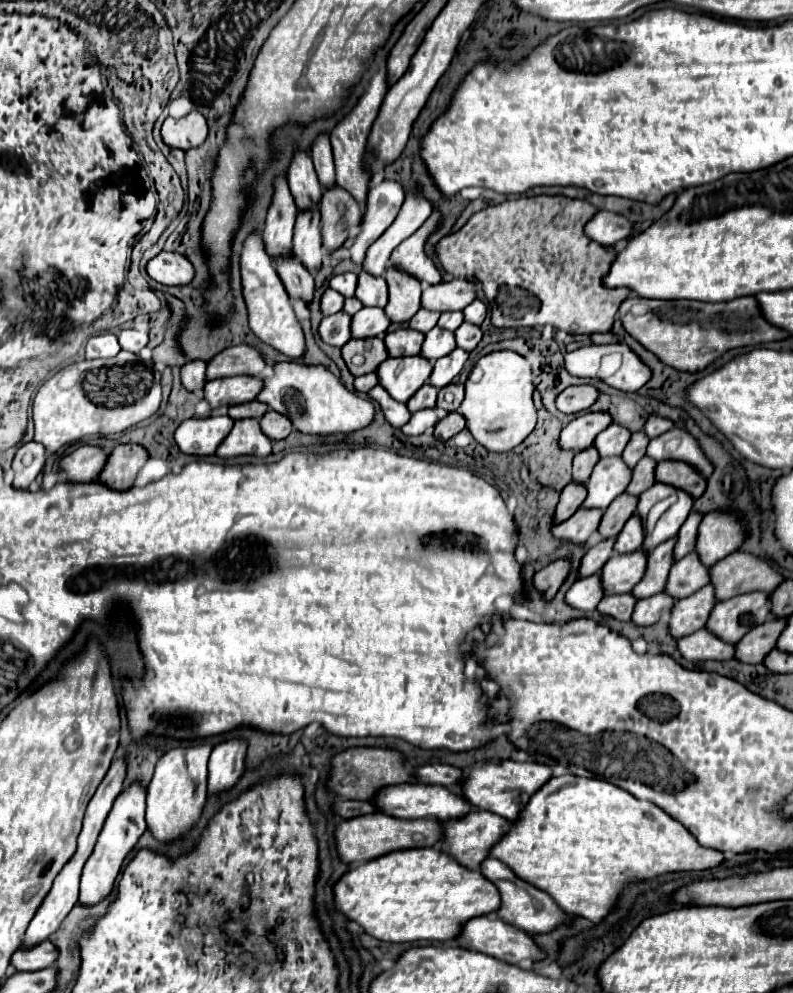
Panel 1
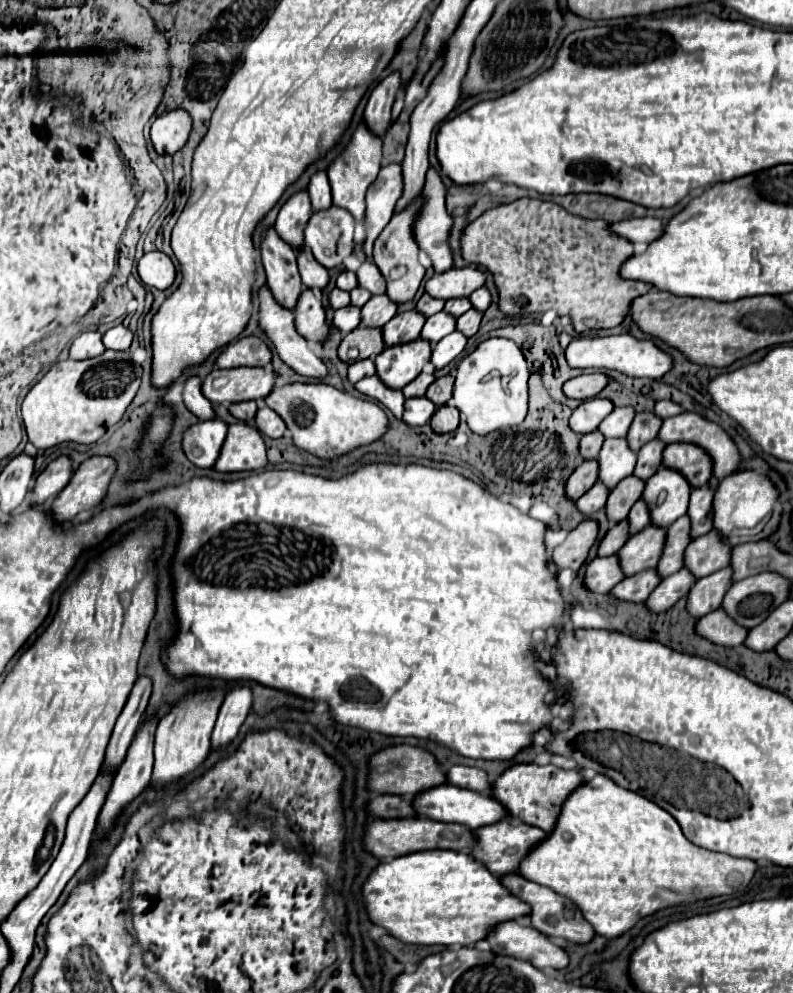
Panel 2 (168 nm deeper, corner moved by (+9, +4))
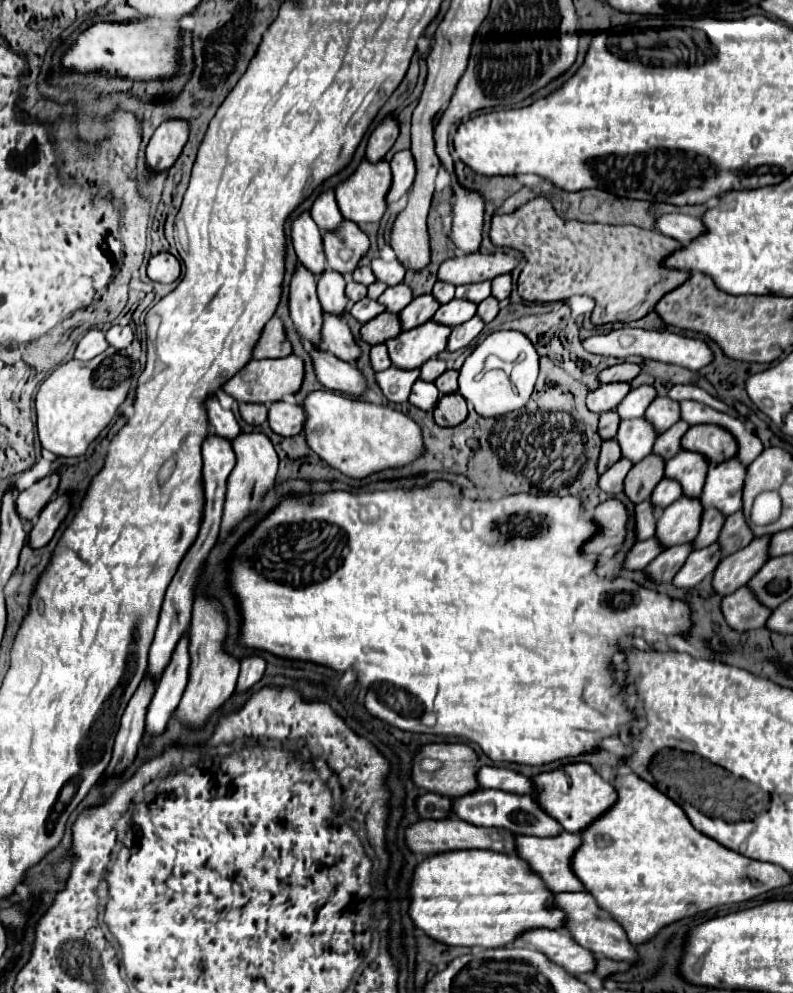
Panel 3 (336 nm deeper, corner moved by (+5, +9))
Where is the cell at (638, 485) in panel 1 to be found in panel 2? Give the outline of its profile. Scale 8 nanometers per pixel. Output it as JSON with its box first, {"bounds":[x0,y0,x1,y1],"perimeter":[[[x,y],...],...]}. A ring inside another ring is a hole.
{"bounds":[634,440,666,480],"perimeter":[[[652,440],[646,446],[640,448],[638,452],[638,462],[634,468],[634,476],[648,480],[650,476],[656,474],[656,470],[662,466],[662,450],[666,448],[666,444],[662,440]]]}

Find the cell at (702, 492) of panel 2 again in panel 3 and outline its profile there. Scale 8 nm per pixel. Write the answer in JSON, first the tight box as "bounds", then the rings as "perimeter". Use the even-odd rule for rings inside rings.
{"bounds":[700,459,746,515],"perimeter":[[[730,459],[720,465],[710,465],[706,483],[700,495],[702,507],[720,509],[720,513],[730,515],[742,507],[742,481],[746,467],[738,459]]]}

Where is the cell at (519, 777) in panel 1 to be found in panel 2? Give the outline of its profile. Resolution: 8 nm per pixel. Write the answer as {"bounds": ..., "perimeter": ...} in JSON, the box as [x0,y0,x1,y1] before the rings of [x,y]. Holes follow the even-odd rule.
{"bounds":[492,764,586,832],"perimeter":[[[516,764],[492,784],[492,796],[506,806],[512,818],[550,832],[554,830],[558,814],[562,812],[562,802],[566,802],[566,798],[584,782],[586,778],[578,770],[562,770],[554,764]]]}

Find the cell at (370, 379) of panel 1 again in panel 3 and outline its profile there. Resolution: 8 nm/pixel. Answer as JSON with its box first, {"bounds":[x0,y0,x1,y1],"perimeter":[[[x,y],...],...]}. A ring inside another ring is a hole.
{"bounds":[370,345,390,371],"perimeter":[[[374,345],[370,349],[370,365],[372,365],[374,371],[384,371],[384,369],[390,367],[386,345]]]}

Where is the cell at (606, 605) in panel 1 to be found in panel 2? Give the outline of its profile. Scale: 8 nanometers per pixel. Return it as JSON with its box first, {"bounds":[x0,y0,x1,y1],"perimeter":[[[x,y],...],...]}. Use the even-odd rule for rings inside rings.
{"bounds":[614,568,662,602],"perimeter":[[[648,568],[642,570],[630,578],[624,578],[618,586],[614,586],[614,596],[620,600],[630,600],[630,602],[644,602],[650,592],[662,582],[662,578],[658,576],[656,568]]]}

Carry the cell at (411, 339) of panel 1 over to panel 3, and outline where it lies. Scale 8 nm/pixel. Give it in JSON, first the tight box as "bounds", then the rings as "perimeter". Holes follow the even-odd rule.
{"bounds":[400,295,440,331],"perimeter":[[[422,295],[422,297],[412,299],[412,303],[406,309],[402,309],[402,313],[400,313],[402,331],[424,325],[426,321],[432,319],[432,315],[438,311],[438,307],[440,307],[440,303],[432,295]]]}

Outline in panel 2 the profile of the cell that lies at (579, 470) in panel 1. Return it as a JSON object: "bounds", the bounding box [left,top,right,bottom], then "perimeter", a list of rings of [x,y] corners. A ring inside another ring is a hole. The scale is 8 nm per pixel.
{"bounds":[580,430,604,458],"perimeter":[[[594,430],[594,432],[588,432],[582,436],[582,442],[580,442],[580,454],[582,458],[596,458],[600,448],[602,448],[602,442],[604,442],[604,436],[600,430]]]}

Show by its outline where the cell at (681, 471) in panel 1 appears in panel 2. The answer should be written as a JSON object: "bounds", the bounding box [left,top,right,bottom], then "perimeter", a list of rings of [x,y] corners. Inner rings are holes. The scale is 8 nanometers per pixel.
{"bounds":[664,442,712,488],"perimeter":[[[676,442],[664,450],[664,466],[674,468],[686,476],[692,488],[704,486],[712,476],[712,458],[710,454],[688,442]]]}

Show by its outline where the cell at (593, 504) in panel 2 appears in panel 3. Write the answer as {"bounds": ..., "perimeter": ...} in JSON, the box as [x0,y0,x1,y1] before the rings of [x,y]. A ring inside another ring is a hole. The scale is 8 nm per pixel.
{"bounds":[600,459,632,495],"perimeter":[[[620,459],[618,463],[614,463],[604,475],[600,475],[600,489],[606,491],[608,495],[616,495],[622,491],[622,483],[624,483],[624,477],[626,473],[630,471],[632,463],[628,459]]]}

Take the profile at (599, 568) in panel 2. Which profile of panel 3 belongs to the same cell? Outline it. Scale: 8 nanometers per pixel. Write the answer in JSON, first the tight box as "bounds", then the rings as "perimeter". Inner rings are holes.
{"bounds":[622,537,662,571],"perimeter":[[[652,537],[652,539],[646,539],[646,541],[640,541],[636,543],[624,557],[622,561],[622,567],[628,569],[628,571],[638,571],[638,569],[644,569],[658,553],[662,553],[662,547],[660,543]]]}

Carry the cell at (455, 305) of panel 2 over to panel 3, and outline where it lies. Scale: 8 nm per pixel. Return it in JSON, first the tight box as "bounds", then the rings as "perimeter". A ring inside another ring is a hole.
{"bounds":[456,281,490,303],"perimeter":[[[490,281],[456,287],[456,299],[468,299],[472,303],[480,303],[486,297],[490,297]]]}

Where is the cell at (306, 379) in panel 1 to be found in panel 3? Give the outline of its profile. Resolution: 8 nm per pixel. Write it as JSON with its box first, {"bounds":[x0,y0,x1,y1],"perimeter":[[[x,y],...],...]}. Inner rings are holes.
{"bounds":[304,389,422,479],"perimeter":[[[328,389],[308,393],[304,399],[304,435],[308,447],[330,467],[348,477],[362,479],[386,467],[400,467],[414,461],[422,451],[420,427],[404,413],[386,405],[352,399]]]}

